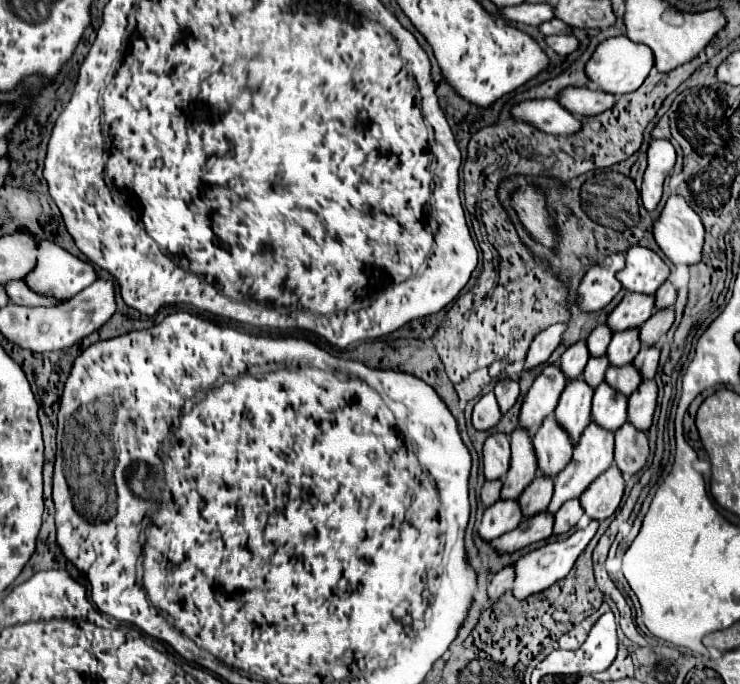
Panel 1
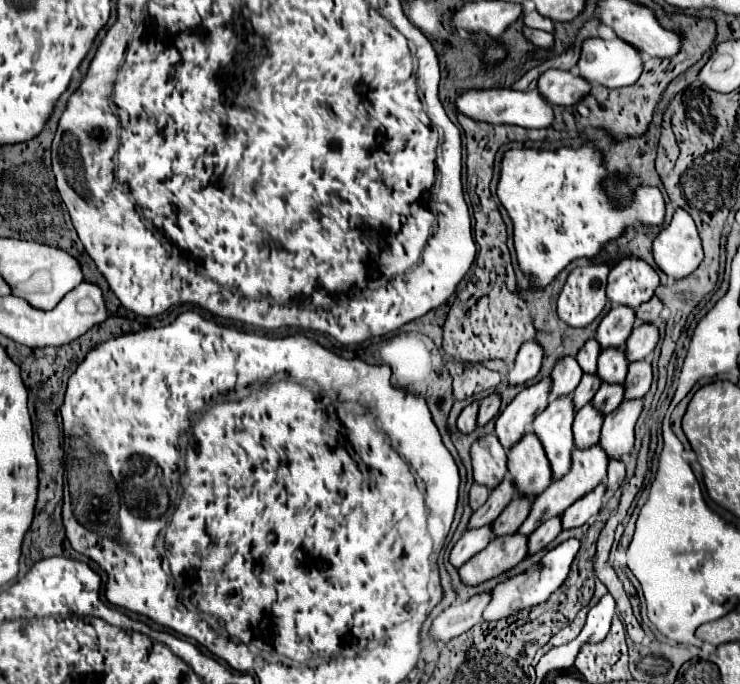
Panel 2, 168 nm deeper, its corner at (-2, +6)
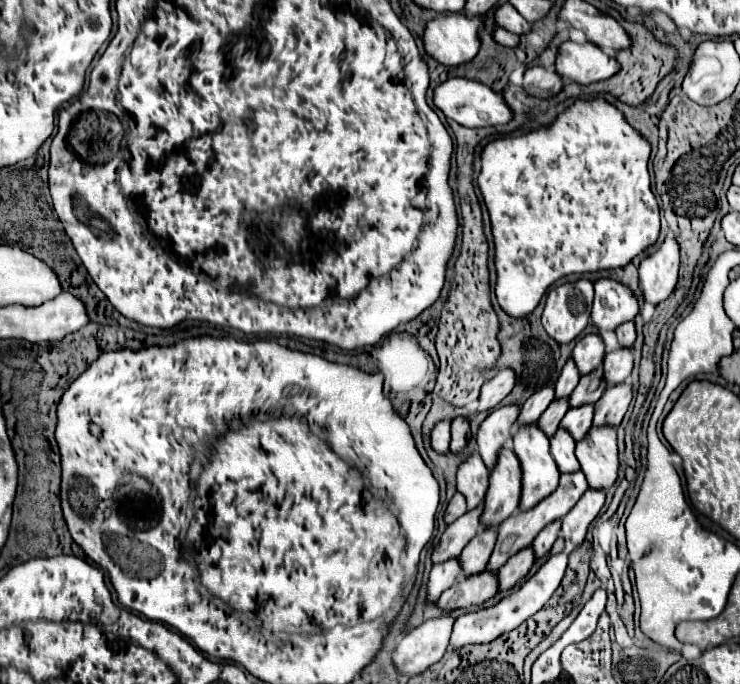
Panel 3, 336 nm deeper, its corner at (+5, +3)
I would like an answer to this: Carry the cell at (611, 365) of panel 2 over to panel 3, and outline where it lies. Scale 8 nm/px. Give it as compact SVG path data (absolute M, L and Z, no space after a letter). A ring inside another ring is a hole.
M602 369L586 375L586 377L580 377L576 389L568 395L568 401L570 401L570 407L580 407L580 405L588 405L588 403L596 403L600 399L600 395L604 393L604 381L602 381ZM596 381L598 387L594 391L590 391L590 383Z

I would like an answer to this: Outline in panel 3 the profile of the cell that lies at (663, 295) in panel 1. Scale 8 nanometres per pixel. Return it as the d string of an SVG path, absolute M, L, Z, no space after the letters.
M634 321L622 323L622 325L616 329L616 335L618 335L618 345L626 345L626 347L632 347L632 343L634 343L634 339L636 339Z

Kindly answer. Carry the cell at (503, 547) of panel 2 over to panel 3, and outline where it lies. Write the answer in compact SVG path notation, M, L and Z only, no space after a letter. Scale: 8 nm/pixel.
M478 573L474 577L460 577L456 583L442 593L438 599L438 609L456 611L482 605L496 595L496 573Z

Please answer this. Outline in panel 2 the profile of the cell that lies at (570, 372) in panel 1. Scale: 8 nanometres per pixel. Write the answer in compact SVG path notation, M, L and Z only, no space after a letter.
M561 358L561 362L557 362L557 366L551 372L551 378L553 378L551 398L571 394L581 382L581 376L583 376L581 366L577 366L575 358Z

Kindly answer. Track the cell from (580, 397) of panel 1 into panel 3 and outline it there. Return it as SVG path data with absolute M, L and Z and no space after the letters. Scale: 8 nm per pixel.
M536 425L518 427L514 453L522 465L522 501L518 509L526 511L558 487L560 471L550 455L550 439Z

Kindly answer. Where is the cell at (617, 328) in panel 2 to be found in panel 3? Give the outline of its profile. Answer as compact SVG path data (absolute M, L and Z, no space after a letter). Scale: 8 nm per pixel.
M600 335L582 337L572 351L572 361L576 363L580 375L596 371L602 365L602 357L604 357L604 341Z

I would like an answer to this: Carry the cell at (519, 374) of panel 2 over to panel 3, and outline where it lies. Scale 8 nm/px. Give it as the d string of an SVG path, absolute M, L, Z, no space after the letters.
M512 369L498 371L490 381L486 381L482 385L478 411L488 411L488 409L496 407L512 391L514 383L516 383L516 373Z

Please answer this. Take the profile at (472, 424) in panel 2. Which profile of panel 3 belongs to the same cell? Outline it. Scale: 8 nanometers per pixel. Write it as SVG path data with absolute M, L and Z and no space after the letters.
M448 419L436 423L436 427L432 429L432 435L430 435L430 445L440 455L448 453L448 445L450 445L450 421Z

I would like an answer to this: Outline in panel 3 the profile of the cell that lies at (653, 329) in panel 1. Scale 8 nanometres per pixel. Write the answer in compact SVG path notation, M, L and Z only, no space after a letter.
M618 347L616 351L610 351L604 355L602 363L602 379L606 385L622 383L630 371L632 371L632 353L624 347Z

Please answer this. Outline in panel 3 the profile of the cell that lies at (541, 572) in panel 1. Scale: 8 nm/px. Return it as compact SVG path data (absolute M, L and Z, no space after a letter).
M558 553L552 555L536 573L534 577L530 577L518 591L514 591L512 595L504 597L500 603L496 603L494 607L482 609L482 611L472 611L472 613L464 613L454 621L454 629L452 629L452 637L450 637L450 645L446 651L458 651L466 645L480 645L480 643L490 643L496 637L516 629L518 625L522 625L528 617L532 617L534 613L538 613L546 601L552 597L552 593L558 589L564 571L566 571L566 563L568 563L568 555L566 553Z

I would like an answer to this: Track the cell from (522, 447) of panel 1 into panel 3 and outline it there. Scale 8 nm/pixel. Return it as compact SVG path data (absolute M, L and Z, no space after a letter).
M482 505L464 513L462 517L458 517L454 523L446 527L440 543L432 551L432 565L444 563L448 559L456 559L462 553L464 545L480 531L480 513L482 513Z

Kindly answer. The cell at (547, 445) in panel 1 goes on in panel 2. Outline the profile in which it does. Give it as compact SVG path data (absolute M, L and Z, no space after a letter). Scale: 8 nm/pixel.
M533 432L525 434L509 450L509 476L525 496L537 496L551 484L553 470L549 470L549 458L545 458L545 450Z

